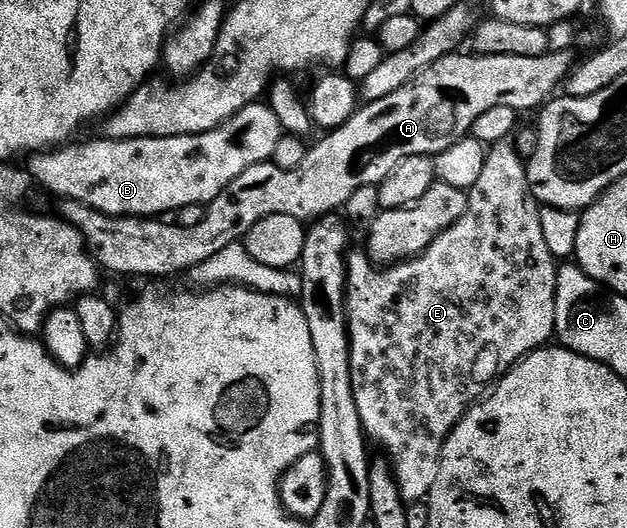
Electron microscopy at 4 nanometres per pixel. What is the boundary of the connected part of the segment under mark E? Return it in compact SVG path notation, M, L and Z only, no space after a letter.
M503 141L493 144L486 152L480 178L468 192L470 200L464 217L460 217L447 231L440 233L440 237L436 237L436 241L432 241L432 245L428 245L424 253L420 253L415 259L406 260L405 263L395 263L385 269L379 269L371 261L369 254L361 250L358 252L357 249L349 252L346 261L346 328L350 334L352 393L362 429L371 444L379 443L386 450L385 458L393 470L402 498L407 504L421 503L429 496L432 485L436 485L436 473L440 469L446 439L454 432L456 424L466 416L466 412L475 403L485 399L498 380L508 374L524 356L547 346L555 338L556 277L559 264L554 255L548 253L548 244L544 241L544 232L540 226L540 204L534 198L526 169L527 164L518 154L513 142Z

